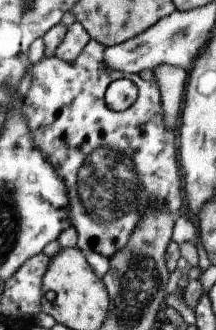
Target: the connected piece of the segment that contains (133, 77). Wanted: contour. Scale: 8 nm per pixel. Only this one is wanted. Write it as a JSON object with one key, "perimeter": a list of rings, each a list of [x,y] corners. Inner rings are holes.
{"perimeter":[[[91,39],[91,42],[85,47],[85,50],[79,55],[77,60],[73,62],[57,56],[45,56],[42,61],[31,66],[30,72],[34,74],[33,84],[23,102],[24,116],[28,119],[28,125],[31,128],[33,142],[36,142],[37,148],[42,150],[45,158],[48,158],[50,163],[56,168],[57,172],[65,178],[68,184],[69,195],[69,212],[72,226],[77,230],[77,246],[80,249],[85,249],[86,252],[95,251],[100,255],[106,256],[111,260],[120,250],[123,250],[129,241],[131,235],[135,232],[137,225],[140,225],[140,220],[146,215],[146,212],[152,205],[156,205],[166,213],[173,213],[177,216],[177,212],[183,208],[185,204],[185,192],[183,183],[183,174],[179,170],[179,162],[177,160],[177,144],[175,144],[175,132],[166,125],[165,111],[162,101],[162,92],[159,83],[156,79],[146,81],[138,76],[137,73],[126,74],[122,70],[110,69],[105,60],[106,46],[100,43],[97,39]],[[119,78],[129,78],[138,88],[138,96],[136,101],[125,111],[114,112],[109,109],[105,102],[105,88],[111,86],[111,82],[119,80]]]}

